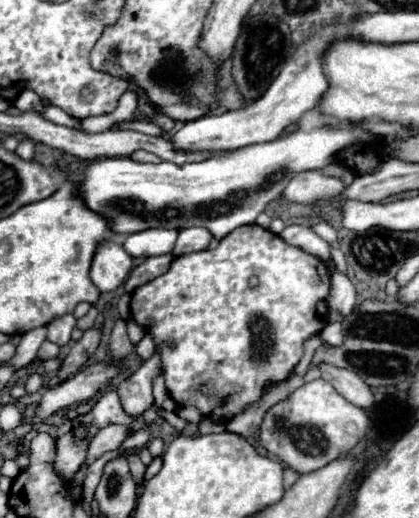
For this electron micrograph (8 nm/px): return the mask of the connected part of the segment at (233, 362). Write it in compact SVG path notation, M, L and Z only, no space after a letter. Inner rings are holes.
M247 224L247 226L235 228L229 236L219 240L219 246L213 250L207 248L201 252L177 256L165 274L153 278L151 282L147 282L139 288L135 288L135 292L131 296L131 314L133 314L133 320L147 330L147 334L153 338L155 346L161 348L161 362L163 362L163 374L165 374L165 384L167 384L169 396L181 406L189 406L189 404L197 406L203 416L209 416L213 420L227 420L227 418L235 416L237 412L241 412L245 406L255 404L261 398L261 394L271 386L271 382L283 382L289 378L295 364L303 356L303 342L307 338L311 338L313 334L319 334L323 330L323 326L327 324L329 290L331 290L331 274L329 274L327 266L317 256L311 256L311 254L303 252L301 248L287 244L281 236L261 228L257 224ZM251 276L259 278L257 288L249 286ZM169 342L173 342L175 346L169 348Z

